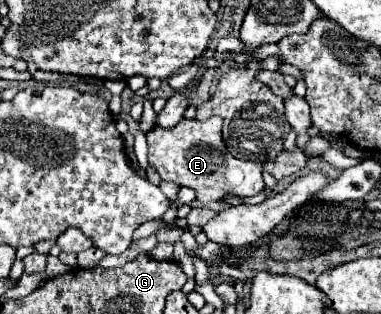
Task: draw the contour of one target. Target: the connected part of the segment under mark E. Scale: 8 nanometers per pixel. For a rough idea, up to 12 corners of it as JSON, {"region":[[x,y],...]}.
{"region":[[222,119],[154,127],[150,167],[206,205],[264,189],[262,165],[232,157]]}

